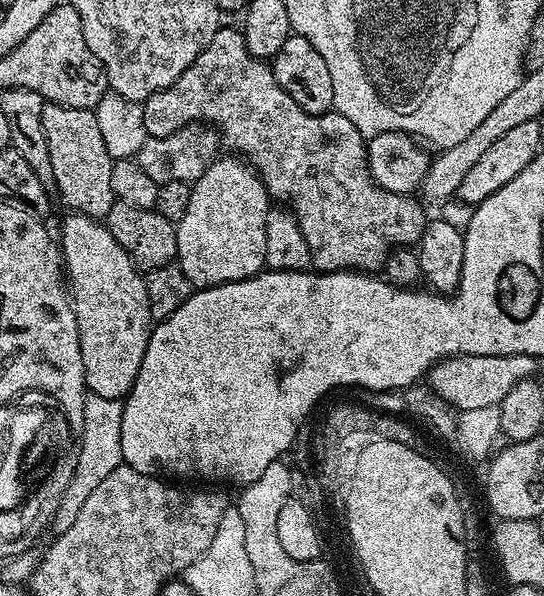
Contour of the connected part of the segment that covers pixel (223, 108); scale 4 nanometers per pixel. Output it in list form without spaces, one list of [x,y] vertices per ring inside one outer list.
[[[219,28],[216,31],[216,35],[212,35],[208,47],[204,47],[204,51],[200,51],[200,55],[196,55],[196,59],[182,72],[180,79],[176,79],[176,83],[172,83],[168,87],[156,91],[156,95],[152,95],[146,101],[141,102],[141,106],[144,111],[144,127],[146,128],[147,137],[166,137],[172,135],[173,132],[180,131],[185,125],[193,125],[195,123],[205,123],[217,129],[220,134],[221,144],[225,148],[227,145],[230,148],[227,150],[241,155],[253,166],[258,174],[258,178],[264,183],[266,192],[270,194],[271,198],[278,203],[288,203],[290,212],[293,213],[294,218],[298,221],[300,231],[304,233],[304,239],[308,239],[310,264],[317,272],[378,271],[385,266],[386,257],[389,255],[390,250],[399,247],[417,246],[420,235],[424,231],[428,220],[428,214],[422,210],[424,208],[423,202],[414,195],[393,193],[392,191],[381,189],[368,171],[368,159],[366,158],[367,138],[362,137],[360,131],[356,131],[356,127],[352,127],[352,123],[348,123],[348,119],[344,119],[344,115],[340,115],[336,111],[331,111],[324,115],[308,115],[308,111],[304,111],[304,107],[299,107],[296,99],[292,99],[292,95],[288,95],[288,91],[284,91],[284,87],[280,87],[280,83],[276,83],[273,68],[263,58],[251,55],[241,28]]]

